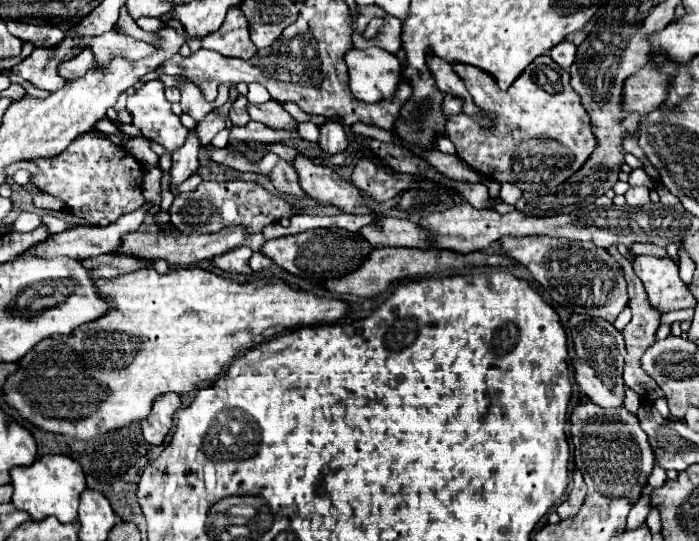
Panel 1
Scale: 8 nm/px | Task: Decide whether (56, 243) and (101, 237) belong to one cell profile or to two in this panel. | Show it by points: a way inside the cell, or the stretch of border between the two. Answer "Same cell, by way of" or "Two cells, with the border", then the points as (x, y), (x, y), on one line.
Same cell, by way of (77, 244)

